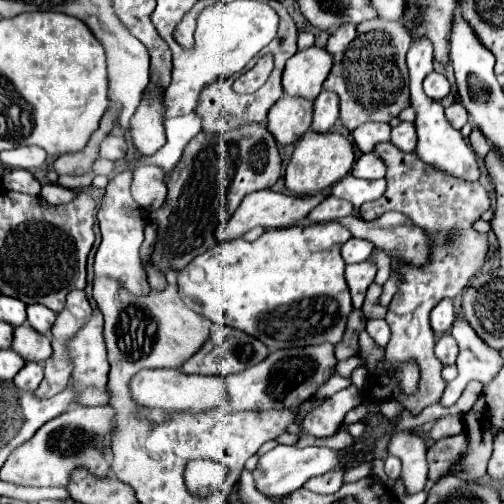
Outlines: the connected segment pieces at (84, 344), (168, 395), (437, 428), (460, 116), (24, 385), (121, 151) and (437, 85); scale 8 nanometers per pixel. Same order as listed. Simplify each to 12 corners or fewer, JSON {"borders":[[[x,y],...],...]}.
{"borders":[[[102,314],[68,342],[72,384],[84,406],[106,404]],[[140,370],[136,404],[212,410],[226,404],[220,376]],[[460,416],[440,418],[428,432],[430,440],[440,436],[462,434],[464,422]],[[462,104],[446,108],[446,118],[456,130],[468,122]],[[26,362],[14,384],[34,392],[42,382],[42,362]],[[106,136],[100,158],[122,160],[126,156],[124,136]],[[438,72],[424,78],[424,92],[432,100],[450,94],[450,82]]]}

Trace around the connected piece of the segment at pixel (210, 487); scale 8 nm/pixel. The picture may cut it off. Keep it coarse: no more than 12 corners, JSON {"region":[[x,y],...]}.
{"region":[[212,460],[190,462],[184,474],[198,496],[218,492],[228,468]]}

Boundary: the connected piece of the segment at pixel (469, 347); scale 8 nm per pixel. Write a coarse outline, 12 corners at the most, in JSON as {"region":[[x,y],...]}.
{"region":[[458,318],[452,326],[460,346],[458,376],[446,384],[442,406],[452,406],[470,380],[482,384],[502,368],[472,326]]}

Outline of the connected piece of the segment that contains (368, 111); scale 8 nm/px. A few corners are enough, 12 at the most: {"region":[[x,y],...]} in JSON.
{"region":[[344,24],[324,90],[350,132],[410,106],[404,24]]}

